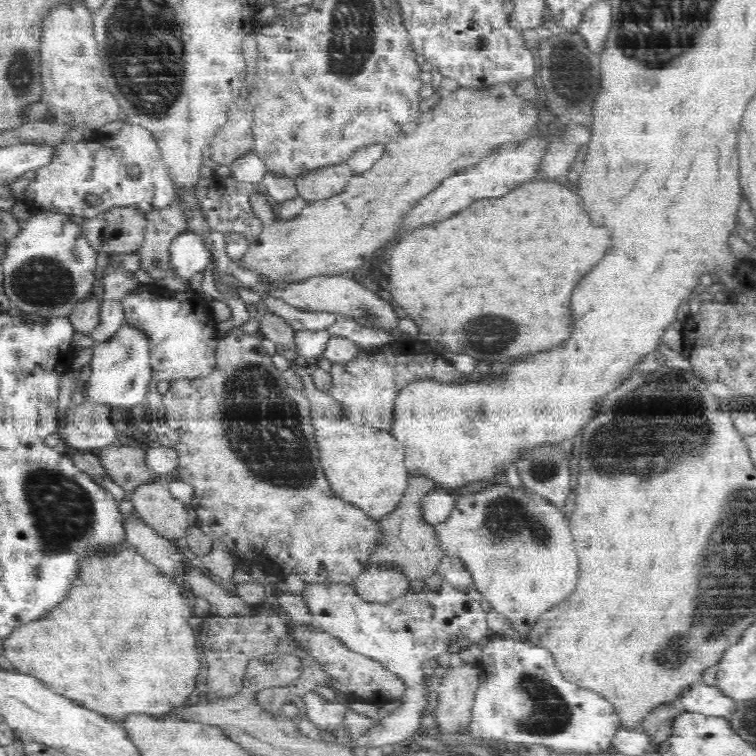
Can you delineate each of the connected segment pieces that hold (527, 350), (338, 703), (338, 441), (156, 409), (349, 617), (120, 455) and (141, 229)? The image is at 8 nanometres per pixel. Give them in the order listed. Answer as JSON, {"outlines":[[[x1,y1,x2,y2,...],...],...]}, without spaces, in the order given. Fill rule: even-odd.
{"outlines":[[[534,178,532,182,524,180,522,186,510,190,502,198,474,202,474,206,458,212,446,222,440,222,438,226,408,234,392,254,390,276,387,278,388,290,394,302,416,322,418,340,434,344,432,338,442,336,444,332,442,350,456,352,458,356,468,354,476,358,478,364,482,364,482,360,502,362,506,358,522,354,532,356,548,352,570,338,574,330,572,310,568,308,572,292,578,282,582,282,586,274,598,264,598,260,604,258,610,246,612,230,590,222,590,216,584,210,584,202,578,194,574,194,560,182,544,182,540,178],[488,230,546,230,546,234,544,238,536,240,530,240,530,236,526,240,508,238,502,244,500,238,496,238]],[[310,690,302,694,302,703,306,708,305,716,318,728,335,730,345,721,346,703,342,696,330,702,316,691]],[[306,382,305,392,312,405,312,424,330,491,342,501,354,504,368,518,378,521,394,512,407,490,409,470,404,466,404,446,390,432,356,430,356,425,340,414,340,406,328,391,320,392,314,385]],[[146,282,134,294,125,298,123,309,125,320,127,322,137,322,145,333,149,336,151,350,151,381,146,396,149,404,150,418,152,420,150,429,158,435,157,444,174,447,179,442,177,432,168,427,165,416,165,406,163,401,163,392,165,388,174,381,182,379,200,379,206,378,214,370,215,356,214,348,218,340,215,319,208,314,209,306,204,304,207,298,201,296,197,291,177,292,169,291,154,283]],[[447,580,442,581,442,585,438,590,430,590,430,588,427,588,426,585,420,592,414,592,413,589,410,587,404,594,400,594,400,596,396,596,396,598,392,598,392,600,388,600,388,602,370,602,369,600,366,600,363,596,360,596,355,589,355,583,353,582,305,582,305,588,302,592,302,600,304,603,306,603,306,607,308,607,308,611,310,611,310,615,312,615,311,624,313,626,319,626,326,632,329,632,330,634,333,634,339,641,342,641,344,643,344,646,348,647,351,651,354,651,358,654,363,654,364,656,367,656,368,658,372,658,374,660,377,660,378,662,381,662,388,670,391,670,392,672,395,672,398,674,398,676,401,676,404,679,404,682,408,685,408,688,405,690,405,703,402,708,400,708,398,711,394,713,390,713,388,715,384,716,384,720,375,727,372,727,370,730,367,730,366,732,362,732,362,734,358,734,356,738,351,738,352,742,350,742,350,746,344,746,348,747,348,749,352,748,366,748,366,747,374,747,374,746,384,746,384,744,391,744,393,745,396,742,400,742,403,740,406,740,408,737,412,736,416,730,421,726,420,724,420,713,423,712,423,709,425,708,425,687,421,684,423,680,423,669,422,668,422,662,424,662,425,659,431,659,434,657,437,657,439,654,442,653,451,653,453,655,456,655,459,653,462,649,467,649,469,646,472,646,472,644,478,645,480,640,482,638,486,637,489,634,489,628,487,626,486,622,486,612,482,609,482,606,480,605,480,601,474,600,474,598,470,598,468,595,468,590,464,588,458,588,457,586,454,586,451,582,448,582]],[[114,445,97,450,96,455,106,468,113,482,122,486,128,494,138,487,152,482,161,482,162,474,148,467,146,448]],[[117,207,81,221,93,247,114,255,134,254,142,246,148,220,134,207]]]}

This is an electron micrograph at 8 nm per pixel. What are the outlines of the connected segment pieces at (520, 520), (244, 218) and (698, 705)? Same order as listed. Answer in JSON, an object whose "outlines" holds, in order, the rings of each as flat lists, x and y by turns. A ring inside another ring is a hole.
{"outlines":[[[509,483,488,486,466,497,459,497,446,522,435,525,445,554,460,557,472,572,473,584,484,594,491,608,510,622,512,633,528,634,536,618,550,606,572,594,578,582,578,558,570,536,570,525,562,507,526,488,513,488]],[[214,172,210,178,200,179,197,194,199,194,207,221,214,231,220,232,225,238,232,234,240,234,250,240,261,234,262,229,266,226,254,214,248,198,250,192,261,189,261,183,240,182,232,176,220,176,218,172]],[[694,683,681,694,686,711,726,717,736,710,736,699,724,694,716,685]]]}

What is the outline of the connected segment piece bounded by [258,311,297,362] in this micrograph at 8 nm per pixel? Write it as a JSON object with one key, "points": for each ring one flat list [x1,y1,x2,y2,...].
{"points":[[263,311,261,320,258,332,270,342,274,342,276,354,289,362,296,359,294,329,280,316,270,311]]}

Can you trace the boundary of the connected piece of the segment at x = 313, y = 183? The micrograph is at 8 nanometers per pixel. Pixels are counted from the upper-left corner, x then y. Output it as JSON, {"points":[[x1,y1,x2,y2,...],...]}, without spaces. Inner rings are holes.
{"points":[[342,162,306,170,294,179,299,196,314,201,342,192,353,174,347,163]]}

